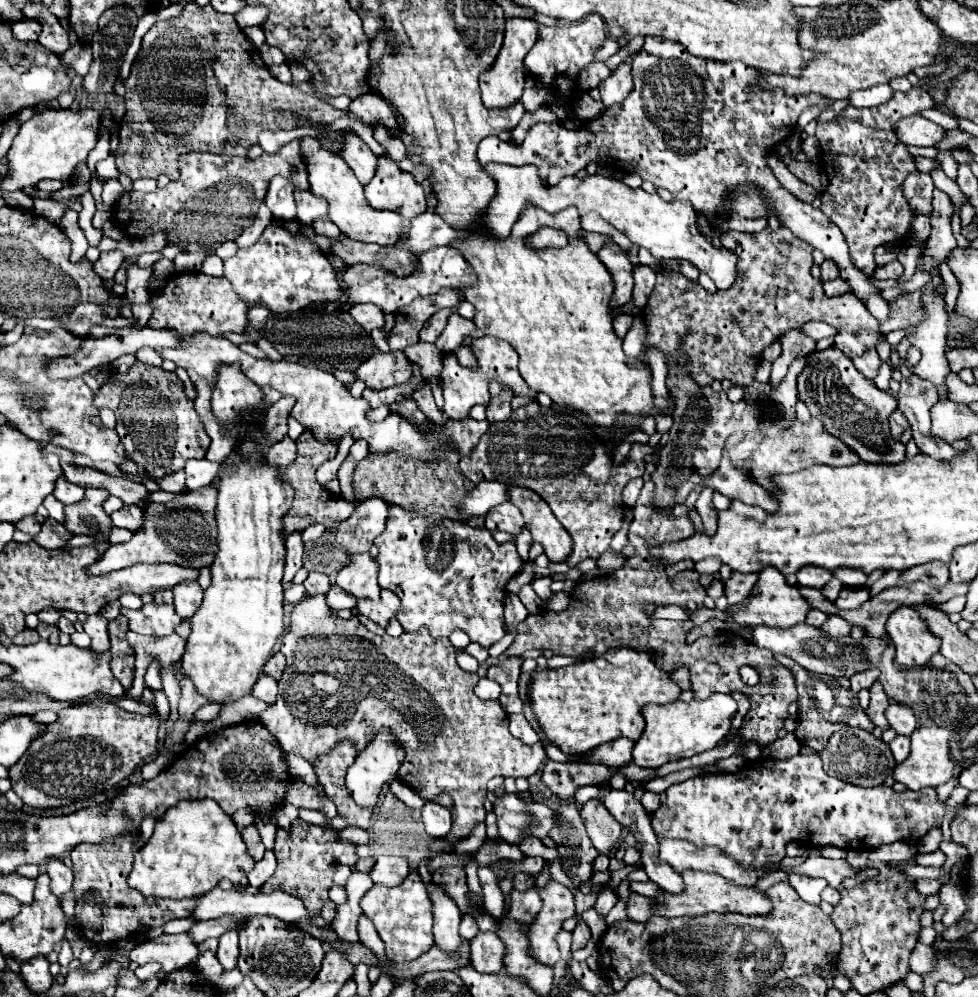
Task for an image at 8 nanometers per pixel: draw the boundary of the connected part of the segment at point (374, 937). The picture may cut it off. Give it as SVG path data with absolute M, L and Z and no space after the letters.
M362 914L357 927L360 941L369 947L382 963L388 963L389 960L385 954L384 943L375 931L371 920Z

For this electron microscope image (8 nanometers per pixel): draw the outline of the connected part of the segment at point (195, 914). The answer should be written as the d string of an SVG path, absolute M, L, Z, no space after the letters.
M214 888L202 896L196 896L196 908L192 910L192 918L194 920L210 920L210 918L222 918L226 914L234 914L234 916L258 916L258 914L270 914L270 916L276 916L284 922L298 922L298 920L310 920L314 926L324 926L324 918L322 914L312 914L302 898L278 888L270 894L266 892L258 892L258 894L246 894L246 892L236 892L236 890L220 890L220 888Z

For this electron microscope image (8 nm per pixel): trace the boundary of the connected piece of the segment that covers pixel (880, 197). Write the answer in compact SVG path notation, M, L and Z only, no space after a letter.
M914 86L910 92L894 92L888 104L876 108L848 106L834 120L818 124L816 128L822 148L820 166L828 174L820 210L842 230L854 264L868 276L872 276L874 270L874 250L878 246L904 242L910 236L910 224L914 220L902 184L906 176L918 168L908 146L898 140L896 124L906 116L920 114L934 106L936 102L930 92L922 86Z

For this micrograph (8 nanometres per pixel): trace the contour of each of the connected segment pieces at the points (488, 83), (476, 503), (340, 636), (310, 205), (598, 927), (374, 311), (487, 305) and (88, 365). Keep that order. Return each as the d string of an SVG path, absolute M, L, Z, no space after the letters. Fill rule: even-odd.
M508 18L506 20L506 34L504 44L500 48L498 58L494 60L492 68L488 72L480 74L480 90L482 90L482 102L488 108L508 108L516 104L524 90L524 56L530 52L532 44L536 44L538 36L538 22L528 18Z
M480 482L464 500L464 516L484 516L490 508L508 502L508 486L502 482Z
M308 596L308 598L304 598L302 602L298 602L298 604L292 608L290 626L288 626L288 630L286 630L286 634L284 634L284 638L282 638L282 646L280 646L280 652L286 656L286 670L284 670L282 680L278 682L280 700L276 700L274 706L268 706L268 708L260 714L260 722L262 722L268 730L276 732L276 738L280 740L280 746L284 748L286 754L296 754L296 756L308 760L310 764L316 764L324 754L332 752L336 746L340 746L340 742L346 742L346 740L348 740L350 744L354 744L356 752L362 752L364 746L368 746L368 742L374 740L372 736L376 736L382 728L388 728L392 734L398 736L400 746L404 746L404 752L406 752L406 756L404 756L404 760L402 760L402 766L400 766L400 770L398 770L398 780L404 782L404 784L408 784L408 786L410 786L414 792L418 792L418 796L422 796L422 798L434 798L434 796L438 796L438 794L448 794L448 796L454 800L454 804L452 804L452 812L454 812L454 816L456 816L456 818L454 818L454 826L452 826L450 834L444 836L442 840L448 842L448 844L452 844L452 842L456 842L456 840L460 840L460 838L470 836L470 832L476 828L476 824L484 822L484 818L486 818L486 814L484 814L484 800L486 800L486 794L488 794L488 792L486 792L488 780L494 778L494 776L502 776L502 778L530 778L532 774L536 774L538 768L540 768L540 762L544 764L544 760L546 760L546 752L544 752L544 748L542 748L542 742L536 742L536 744L530 748L530 746L522 744L520 740L516 740L516 738L510 734L510 730L508 730L508 714L504 712L504 708L500 708L498 700L484 702L484 700L480 700L480 698L474 694L474 686L478 684L480 678L478 678L478 674L474 674L474 672L464 672L464 670L458 666L458 662L456 662L456 648L452 646L450 640L446 640L446 638L444 638L444 640L432 638L430 632L428 632L428 628L420 628L420 630L416 630L416 632L402 632L398 638L390 638L388 634L376 636L376 634L372 634L364 624L360 624L358 618L350 618L350 620L328 618L328 616L326 616L328 610L330 610L330 608L326 606L324 596ZM304 614L316 616L312 622L308 622L308 624L312 624L312 632L306 632L306 634L304 634ZM326 672L340 672L340 680L338 680L336 676L332 676L332 674L326 674Z
M296 190L296 208L298 208L298 222L302 226L314 224L316 218L328 214L326 200L320 200L320 196L312 196L312 192Z
M590 908L590 910L586 910L586 912L582 914L582 920L584 920L586 926L590 928L592 938L594 938L594 940L600 940L602 934L606 932L606 922L604 922L604 918L602 918L594 908Z
M354 304L348 314L354 318L356 324L364 328L364 332L372 332L374 328L384 326L384 312L376 308L376 304Z
M526 208L522 214L520 214L520 220L514 224L512 228L512 234L508 236L508 240L488 240L486 236L472 236L472 240L464 240L464 244L452 244L454 248L458 248L464 258L470 262L470 266L474 268L474 272L478 274L478 284L468 288L468 292L462 292L464 298L468 302L472 302L476 306L476 316L474 316L474 324L478 328L482 328L486 334L492 334L500 340L506 340L510 346L516 348L516 352L520 354L520 364L518 364L518 370L522 374L522 378L526 380L526 384L530 388L534 388L536 392L544 392L552 398L554 404L562 404L570 410L576 410L576 412L582 412L586 414L596 426L603 428L607 433L614 434L618 430L618 418L620 416L634 416L634 418L642 418L642 416L652 416L652 414L662 414L662 416L668 416L668 412L662 412L654 406L654 392L652 392L652 370L646 362L638 360L638 358L628 358L622 350L622 338L616 336L614 332L614 308L610 306L610 300L612 300L612 294L614 294L614 282L612 282L612 276L608 272L608 268L598 260L598 256L588 248L586 240L580 236L582 226L580 226L580 220L578 220L578 212L576 208L568 208L568 210L562 210L560 214L548 214L540 208ZM542 224L550 224L552 228L564 228L564 232L568 232L568 246L564 248L544 248L544 250L532 250L528 246L524 246L524 236L536 232L538 226Z
M118 328L114 334L104 336L100 340L84 340L84 344L80 346L80 352L76 352L76 356L66 356L64 360L56 360L56 364L52 364L52 368L48 368L48 376L52 378L68 378L68 376L80 376L88 370L100 368L104 364L114 362L116 358L124 356L124 354L136 354L140 348L154 348L154 350L162 350L162 348L178 348L184 342L174 336L170 330L152 330L152 328L142 328L140 332L132 332L128 328Z

